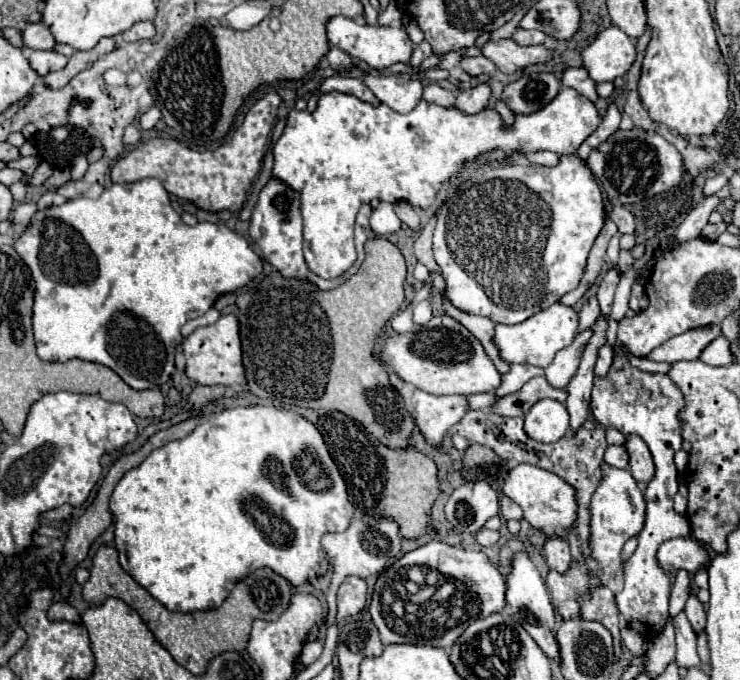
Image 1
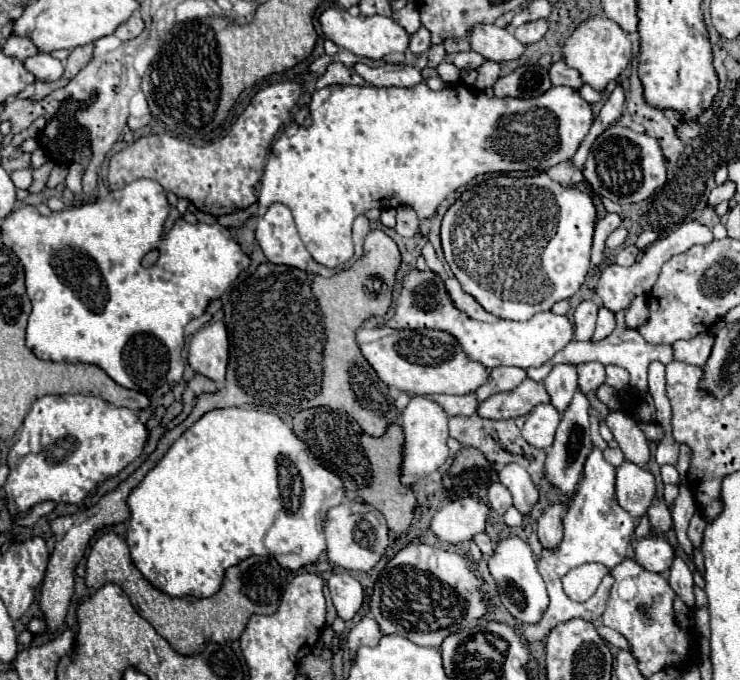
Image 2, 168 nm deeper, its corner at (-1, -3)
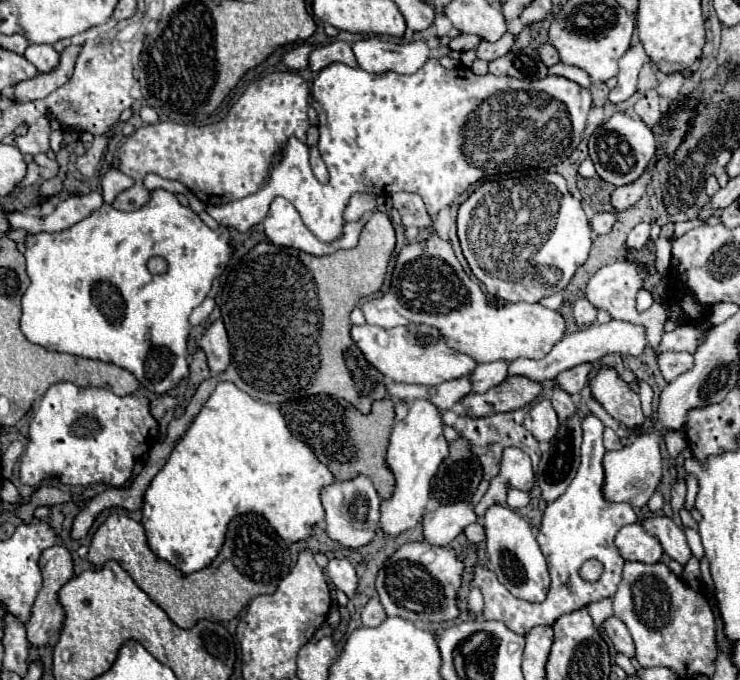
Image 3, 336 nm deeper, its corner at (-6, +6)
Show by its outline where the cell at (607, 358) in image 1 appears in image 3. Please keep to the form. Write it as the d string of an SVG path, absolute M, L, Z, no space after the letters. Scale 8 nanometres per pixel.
M585 362L585 364L579 364L579 366L571 368L571 370L565 370L565 372L559 374L555 380L543 382L543 386L545 386L545 388L551 388L551 386L557 382L557 384L559 384L563 390L567 390L569 394L579 394L579 392L587 386L591 370L593 370L593 364L591 364L591 362Z

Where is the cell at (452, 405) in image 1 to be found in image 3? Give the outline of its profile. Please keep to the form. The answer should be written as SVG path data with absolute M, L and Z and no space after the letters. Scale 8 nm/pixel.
M415 400L409 406L409 414L393 426L391 442L387 448L387 462L397 480L395 494L389 500L381 502L381 520L379 526L393 538L403 530L413 528L423 512L429 498L431 478L435 476L441 462L449 456L449 442L443 436L443 418L435 404L429 400Z

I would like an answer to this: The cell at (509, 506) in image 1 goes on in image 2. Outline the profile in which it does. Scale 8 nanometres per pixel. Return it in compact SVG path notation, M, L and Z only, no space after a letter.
M492 483L488 487L488 503L490 503L490 507L494 511L504 515L506 509L512 505L512 495L510 495L510 491L502 483Z

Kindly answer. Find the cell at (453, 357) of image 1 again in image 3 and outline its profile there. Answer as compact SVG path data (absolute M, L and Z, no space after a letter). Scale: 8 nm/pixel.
M407 324L407 326L397 326L391 330L385 330L381 326L353 326L351 336L365 354L365 358L387 378L395 382L405 382L405 384L427 384L427 386L437 386L439 382L445 380L455 380L463 376L471 376L477 362L461 354L445 344L443 334L425 324Z

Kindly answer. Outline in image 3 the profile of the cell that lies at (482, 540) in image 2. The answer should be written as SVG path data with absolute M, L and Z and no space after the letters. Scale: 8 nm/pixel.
M471 524L471 526L467 526L465 536L467 536L473 544L479 544L479 542L485 540L485 528L483 528L481 524Z

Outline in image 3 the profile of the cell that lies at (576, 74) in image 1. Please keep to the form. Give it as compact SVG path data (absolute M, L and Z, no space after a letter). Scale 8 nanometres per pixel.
M543 44L543 46L539 48L539 54L541 54L541 60L543 60L547 66L553 66L553 64L559 62L559 52L557 52L555 46L551 46L551 44Z

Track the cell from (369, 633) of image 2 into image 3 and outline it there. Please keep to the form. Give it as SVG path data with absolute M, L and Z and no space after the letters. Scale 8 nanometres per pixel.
M371 598L361 612L361 622L363 622L363 626L369 626L369 628L379 626L385 618L387 618L387 614L385 614L385 610L377 598Z

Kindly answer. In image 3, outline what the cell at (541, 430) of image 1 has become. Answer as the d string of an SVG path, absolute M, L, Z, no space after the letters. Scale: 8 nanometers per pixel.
M541 400L537 402L531 412L525 418L525 428L539 440L539 442L547 442L557 434L559 428L559 418L557 412L553 410L549 400Z

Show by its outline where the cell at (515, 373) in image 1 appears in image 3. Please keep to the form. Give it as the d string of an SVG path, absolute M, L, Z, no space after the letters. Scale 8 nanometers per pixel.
M507 360L479 364L471 374L473 392L487 392L491 386L499 386L507 378L507 370L509 370Z

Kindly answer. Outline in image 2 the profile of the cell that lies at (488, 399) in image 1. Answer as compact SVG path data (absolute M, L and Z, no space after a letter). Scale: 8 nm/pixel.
M474 393L468 395L426 395L428 399L434 399L450 417L454 415L474 415L478 409L478 399Z

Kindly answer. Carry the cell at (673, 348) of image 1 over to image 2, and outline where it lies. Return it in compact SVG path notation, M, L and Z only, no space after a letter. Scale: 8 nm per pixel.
M620 311L620 313L616 315L616 329L614 329L606 339L602 339L602 341L570 341L562 351L558 351L558 353L554 355L554 359L546 361L542 367L532 367L532 369L528 369L526 375L528 375L530 379L534 379L534 381L544 381L544 377L550 373L550 369L552 369L554 365L558 365L558 363L568 363L568 365L580 365L580 363L586 363L586 361L598 361L598 363L602 363L602 365L610 365L610 363L612 363L612 365L624 367L624 369L630 373L630 379L632 379L630 387L634 389L634 393L636 393L636 391L642 393L642 391L648 389L648 383L646 383L648 365L650 365L652 361L656 361L656 359L662 361L662 363L674 361L670 345L650 345L650 343L646 343L636 329L632 329L632 327L628 327L628 325L624 323L624 313Z

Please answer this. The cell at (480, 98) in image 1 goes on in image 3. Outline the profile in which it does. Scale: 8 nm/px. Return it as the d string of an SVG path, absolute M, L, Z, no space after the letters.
M507 32L499 42L481 42L479 46L477 46L477 58L481 58L481 60L487 60L487 62L491 62L491 60L495 60L495 58L501 58L501 56L505 56L509 50L511 50L511 46L513 46L513 36Z

